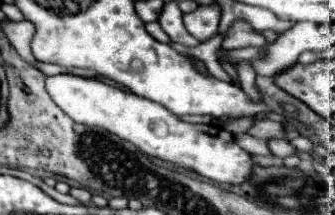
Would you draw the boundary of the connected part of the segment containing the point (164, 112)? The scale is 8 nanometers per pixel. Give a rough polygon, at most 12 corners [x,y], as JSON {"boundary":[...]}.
{"boundary":[[47,77],[81,125],[221,185],[253,157],[221,125],[185,123],[117,85]]}

